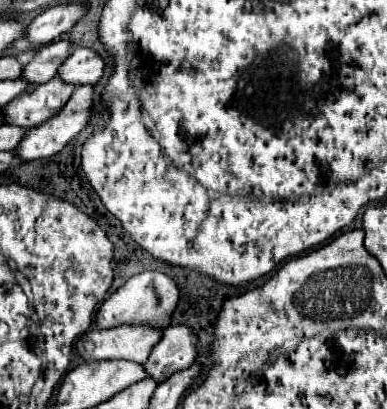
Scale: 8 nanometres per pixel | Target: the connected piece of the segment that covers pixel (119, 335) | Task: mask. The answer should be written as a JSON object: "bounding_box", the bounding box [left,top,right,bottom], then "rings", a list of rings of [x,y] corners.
{"bounding_box":[75,326,163,364],"rings":[[[115,326],[115,330],[85,332],[77,340],[75,348],[85,360],[115,360],[115,358],[121,360],[123,358],[123,360],[133,360],[133,362],[145,364],[151,354],[151,346],[155,346],[155,342],[159,342],[159,338],[163,338],[163,330],[151,330],[151,326]]]}

